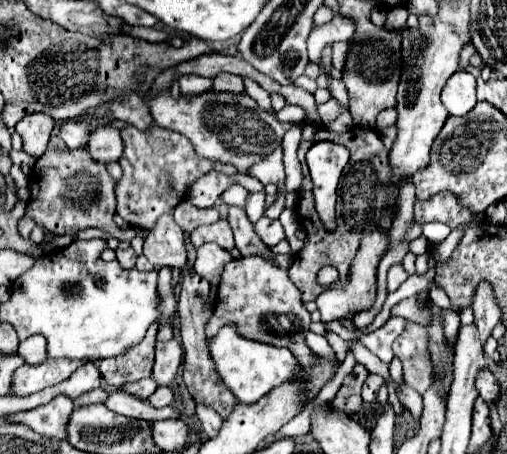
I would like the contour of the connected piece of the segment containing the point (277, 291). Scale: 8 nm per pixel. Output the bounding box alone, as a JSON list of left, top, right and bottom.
[207,254,317,370]

